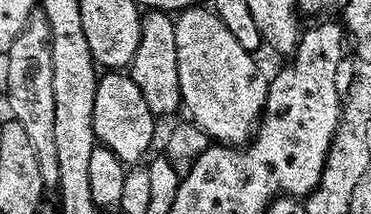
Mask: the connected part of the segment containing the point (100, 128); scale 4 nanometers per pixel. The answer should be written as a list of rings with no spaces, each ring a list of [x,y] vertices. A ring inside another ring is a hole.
[[[108,70],[97,79],[92,123],[94,134],[97,141],[103,147],[109,148],[125,166],[139,165],[153,151],[151,148],[152,139],[156,136],[156,124],[158,124],[157,117],[152,115],[150,106],[146,106],[146,98],[142,98],[142,90],[134,86],[131,75],[127,71]]]

